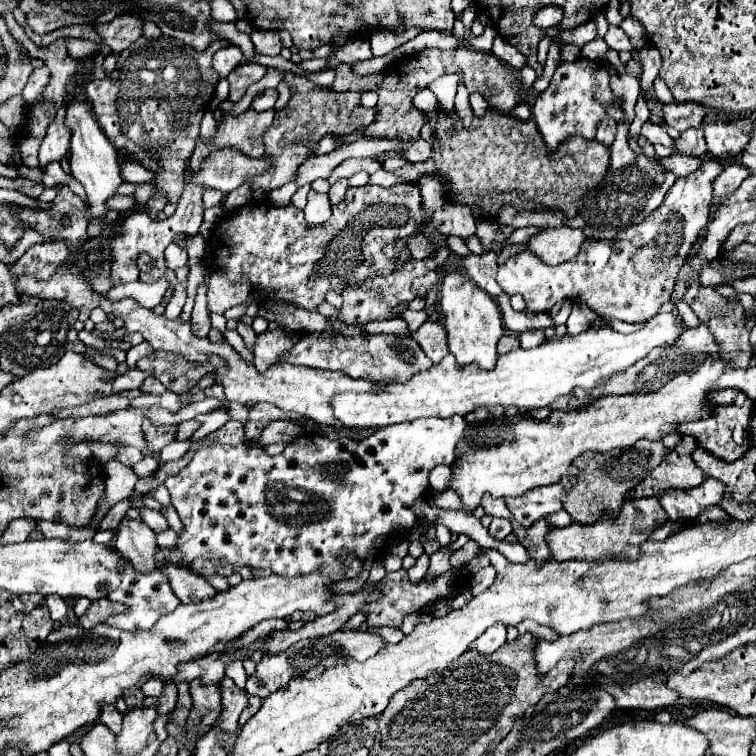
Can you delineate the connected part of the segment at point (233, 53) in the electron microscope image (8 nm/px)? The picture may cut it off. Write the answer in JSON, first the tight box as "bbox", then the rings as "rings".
{"bbox":[214,45,244,77],"rings":[[[230,45],[226,49],[220,49],[214,55],[214,69],[220,73],[220,77],[226,77],[242,61],[242,57],[244,57],[242,51],[234,45]]]}

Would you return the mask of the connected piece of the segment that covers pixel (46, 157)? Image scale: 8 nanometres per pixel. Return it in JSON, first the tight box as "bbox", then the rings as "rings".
{"bbox":[40,107,70,169],"rings":[[[60,107],[46,131],[46,137],[40,145],[40,169],[46,169],[46,165],[52,161],[60,161],[68,153],[70,131],[64,127],[64,115],[66,115],[66,109]]]}

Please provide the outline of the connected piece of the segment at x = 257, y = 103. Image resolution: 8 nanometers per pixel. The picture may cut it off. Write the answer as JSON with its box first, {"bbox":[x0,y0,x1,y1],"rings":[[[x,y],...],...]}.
{"bbox":[252,89,278,111],"rings":[[[266,89],[266,91],[262,91],[262,93],[252,101],[252,109],[258,109],[258,111],[274,109],[276,99],[278,99],[278,91],[276,91],[276,89]]]}

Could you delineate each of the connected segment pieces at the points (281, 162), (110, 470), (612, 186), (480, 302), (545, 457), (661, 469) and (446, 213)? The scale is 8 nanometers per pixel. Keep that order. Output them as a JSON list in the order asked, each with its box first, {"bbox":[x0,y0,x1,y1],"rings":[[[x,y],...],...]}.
[{"bbox":[250,71,376,191],"rings":[[[290,71],[284,73],[284,81],[290,87],[290,101],[284,109],[276,111],[276,117],[272,127],[268,129],[264,137],[266,153],[274,157],[272,169],[260,177],[250,179],[252,189],[266,189],[272,191],[296,177],[296,167],[310,155],[312,147],[324,137],[324,135],[348,135],[356,127],[366,127],[374,121],[376,109],[364,109],[360,105],[360,93],[334,93],[322,87],[316,87],[306,77],[294,75]]]},{"bbox":[86,461,138,529],"rings":[[[108,461],[104,465],[104,477],[106,477],[106,493],[104,493],[104,501],[100,503],[100,509],[96,511],[94,519],[90,525],[86,525],[88,529],[96,529],[96,525],[104,519],[104,513],[116,505],[120,499],[126,499],[128,495],[132,495],[134,485],[138,481],[138,477],[134,475],[134,471],[126,465],[122,465],[120,461]]]},{"bbox":[568,123,676,239],"rings":[[[630,123],[618,125],[618,133],[614,143],[610,145],[610,171],[604,177],[604,181],[586,193],[582,199],[582,207],[574,219],[568,221],[572,227],[584,229],[588,239],[612,239],[618,231],[626,227],[630,221],[642,221],[648,213],[652,213],[656,207],[660,207],[666,191],[674,185],[676,177],[662,169],[654,159],[648,159],[646,155],[636,155],[628,143],[626,143],[626,131]]]},{"bbox":[440,271,502,369],"rings":[[[450,271],[440,287],[440,307],[444,315],[444,327],[448,333],[448,349],[460,365],[478,363],[482,369],[494,369],[496,343],[502,337],[502,315],[496,301],[482,291],[466,273]]]},{"bbox":[450,355,734,509],"rings":[[[720,355],[720,357],[704,357],[702,365],[698,365],[692,373],[680,373],[680,375],[676,375],[668,385],[664,385],[662,389],[658,389],[658,391],[654,391],[654,393],[640,393],[640,395],[608,395],[608,397],[600,397],[600,399],[596,399],[594,403],[590,403],[590,405],[586,405],[586,407],[580,407],[580,409],[572,409],[572,411],[552,411],[550,417],[544,419],[544,421],[536,421],[536,419],[532,419],[532,421],[526,421],[526,419],[514,421],[514,417],[502,415],[502,417],[490,417],[490,419],[486,419],[486,421],[482,421],[482,423],[478,423],[478,425],[468,425],[464,437],[462,437],[460,443],[456,445],[456,469],[454,469],[454,473],[452,473],[450,489],[458,491],[458,495],[462,497],[462,503],[464,503],[468,509],[474,509],[474,507],[478,507],[478,503],[480,503],[480,499],[482,499],[484,493],[492,495],[494,499],[496,499],[496,497],[512,497],[512,495],[516,497],[516,495],[524,495],[528,489],[534,489],[534,487],[540,487],[540,485],[556,483],[556,481],[560,481],[562,477],[574,477],[574,473],[578,473],[578,469],[574,469],[574,459],[580,457],[580,455],[586,453],[586,451],[592,451],[592,453],[608,453],[608,451],[614,451],[614,449],[630,447],[630,445],[634,445],[638,439],[660,441],[660,439],[662,439],[662,431],[660,431],[660,429],[662,429],[664,425],[674,425],[674,427],[678,427],[678,425],[682,425],[682,423],[700,421],[700,419],[710,417],[710,413],[714,411],[714,405],[710,405],[708,395],[710,395],[712,391],[718,389],[718,387],[716,387],[716,381],[718,381],[726,371],[732,371],[732,369],[734,369],[732,363],[726,361],[722,355]]]},{"bbox":[628,435,704,499],"rings":[[[684,435],[682,441],[672,449],[672,453],[666,455],[666,459],[628,493],[628,499],[642,499],[652,495],[656,497],[658,493],[670,489],[698,487],[704,481],[704,473],[702,469],[698,469],[698,465],[694,465],[694,459],[690,457],[690,451],[694,451],[696,447],[696,439]]]},{"bbox":[432,201,476,239],"rings":[[[446,201],[442,209],[434,211],[432,223],[436,225],[436,229],[442,235],[456,235],[462,239],[476,235],[476,221],[474,221],[468,205],[458,205],[458,203]]]}]

